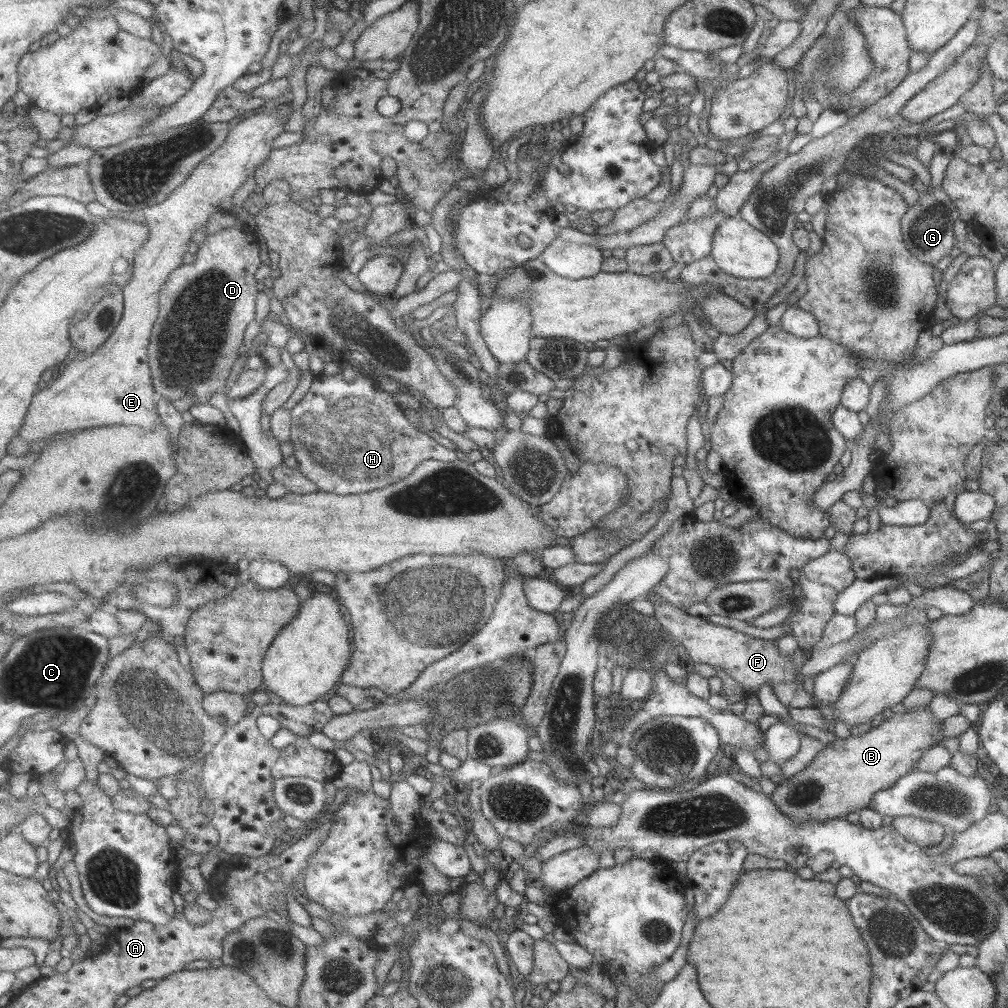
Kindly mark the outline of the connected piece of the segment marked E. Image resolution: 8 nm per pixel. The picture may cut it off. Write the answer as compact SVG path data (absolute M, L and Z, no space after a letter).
M273 108L270 111L265 109L257 110L250 117L236 124L231 135L226 140L226 144L210 158L204 160L192 176L188 178L188 183L176 190L168 200L156 206L150 206L144 210L146 222L152 228L152 235L148 239L148 244L138 251L136 261L136 272L130 284L125 288L125 299L127 308L122 323L116 329L114 335L108 340L104 347L93 356L82 357L75 355L68 365L68 370L62 372L62 376L56 378L35 396L31 411L28 414L27 422L21 432L21 437L26 441L40 442L48 438L54 438L59 433L73 431L84 431L84 428L98 428L98 426L140 426L145 430L155 430L156 426L164 424L158 412L158 390L155 386L155 378L151 368L151 342L156 323L162 314L162 291L164 285L171 279L171 274L184 265L184 256L195 249L192 240L194 232L202 232L208 227L208 222L212 214L216 211L225 212L223 209L224 199L233 197L236 190L240 190L252 175L256 175L258 167L264 165L274 151L274 142L280 134L288 131L288 124L292 116L278 116L279 109Z

